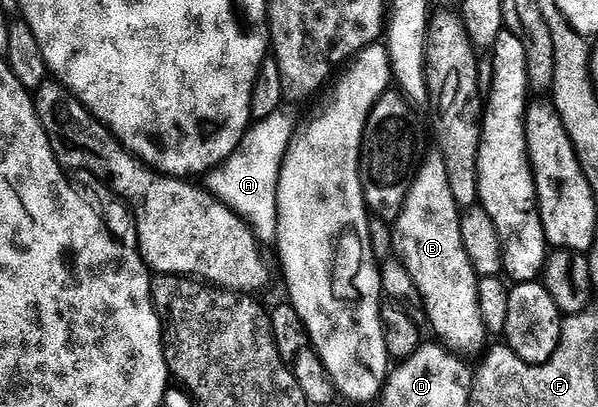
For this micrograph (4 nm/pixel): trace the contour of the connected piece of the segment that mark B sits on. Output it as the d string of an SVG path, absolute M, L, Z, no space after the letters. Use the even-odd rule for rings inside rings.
M434 159L426 166L419 168L414 174L414 182L410 193L406 197L404 207L400 211L398 220L393 222L394 249L398 260L407 269L408 275L415 281L416 287L422 296L422 306L425 316L430 316L430 325L439 342L451 353L462 359L474 359L479 355L474 349L482 353L478 345L484 349L488 345L488 332L484 319L480 313L480 299L478 298L479 276L468 259L468 251L464 251L464 239L460 239L460 219L462 213L460 206L452 195L452 187L448 187L448 171L446 164L441 159ZM462 341L474 341L474 349L466 345L462 349Z

